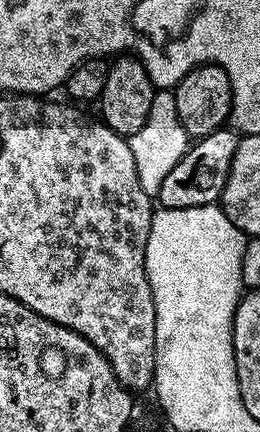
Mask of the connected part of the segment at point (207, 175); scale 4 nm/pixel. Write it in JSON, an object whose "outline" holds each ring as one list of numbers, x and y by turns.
{"outline":[[225,126,214,130,210,134,199,137,189,147,186,154,166,174,160,187,158,204,160,208,197,208,219,201,226,178,230,174,230,162,234,158,234,150,238,148,240,136,231,127]]}

